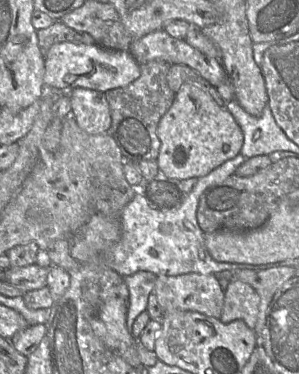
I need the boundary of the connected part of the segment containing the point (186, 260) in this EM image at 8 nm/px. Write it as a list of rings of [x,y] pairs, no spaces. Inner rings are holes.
[[[240,153],[226,161],[206,176],[198,178],[194,188],[185,196],[183,203],[175,210],[159,211],[152,209],[142,194],[134,198],[122,211],[122,232],[120,241],[107,257],[106,265],[124,278],[139,271],[150,271],[155,275],[178,276],[188,273],[218,274],[225,270],[247,270],[253,267],[272,267],[267,264],[239,264],[218,262],[212,258],[205,245],[205,233],[197,220],[197,210],[203,192],[215,183],[231,175],[246,160]]]

